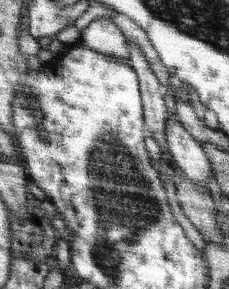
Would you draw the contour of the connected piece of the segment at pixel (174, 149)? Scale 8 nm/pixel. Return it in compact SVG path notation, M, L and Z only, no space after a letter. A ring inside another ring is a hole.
M170 114L165 123L167 150L172 156L175 169L181 171L197 186L207 187L212 174L212 163L202 144L194 139L177 116Z

